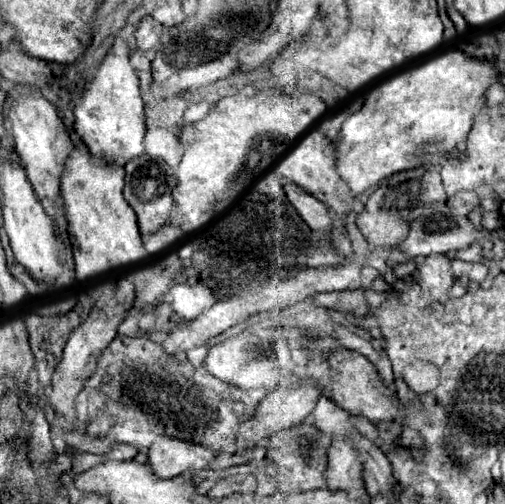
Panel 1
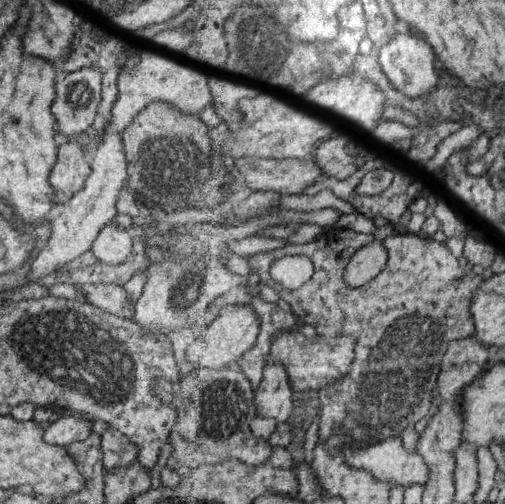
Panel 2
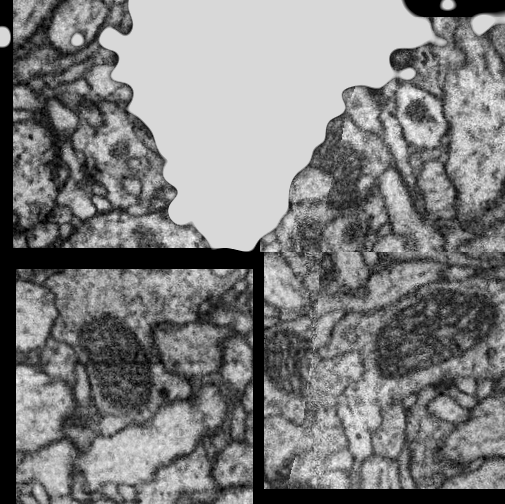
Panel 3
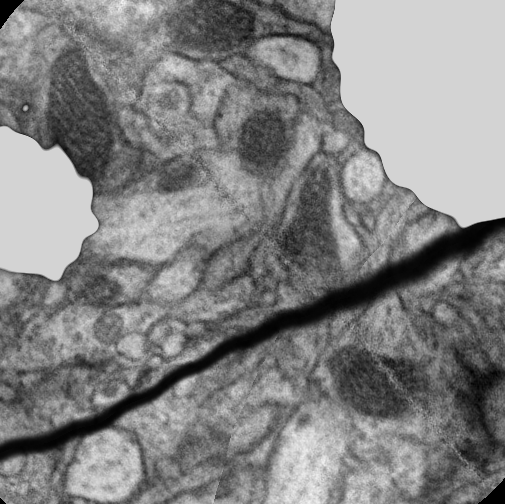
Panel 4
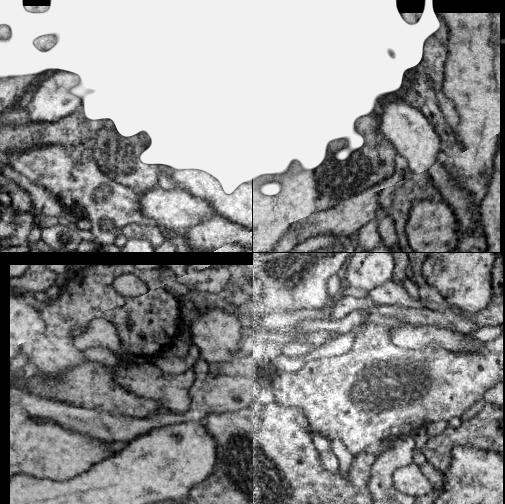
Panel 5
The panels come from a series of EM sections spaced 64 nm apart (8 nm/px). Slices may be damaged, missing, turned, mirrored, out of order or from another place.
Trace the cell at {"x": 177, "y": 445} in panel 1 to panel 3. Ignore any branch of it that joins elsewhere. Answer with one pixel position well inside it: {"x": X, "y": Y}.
{"x": 444, "y": 407}

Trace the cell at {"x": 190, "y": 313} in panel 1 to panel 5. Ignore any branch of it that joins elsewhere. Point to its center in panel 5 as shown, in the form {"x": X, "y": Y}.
{"x": 369, "y": 268}

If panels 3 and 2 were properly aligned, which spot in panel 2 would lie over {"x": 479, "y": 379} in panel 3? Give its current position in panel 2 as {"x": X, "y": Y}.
{"x": 26, "y": 406}

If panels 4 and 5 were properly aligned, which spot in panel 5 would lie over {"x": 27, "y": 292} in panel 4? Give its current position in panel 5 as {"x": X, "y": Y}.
{"x": 69, "y": 112}

